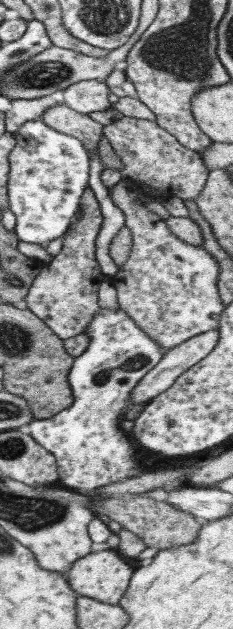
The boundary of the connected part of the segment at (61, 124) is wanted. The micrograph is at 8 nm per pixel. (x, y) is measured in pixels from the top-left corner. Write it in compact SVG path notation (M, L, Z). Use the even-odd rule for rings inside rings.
M59 103L51 109L47 109L41 118L53 129L78 137L88 153L90 149L98 147L101 127L95 127L93 119L87 114L77 113L77 111L69 109L67 105Z

